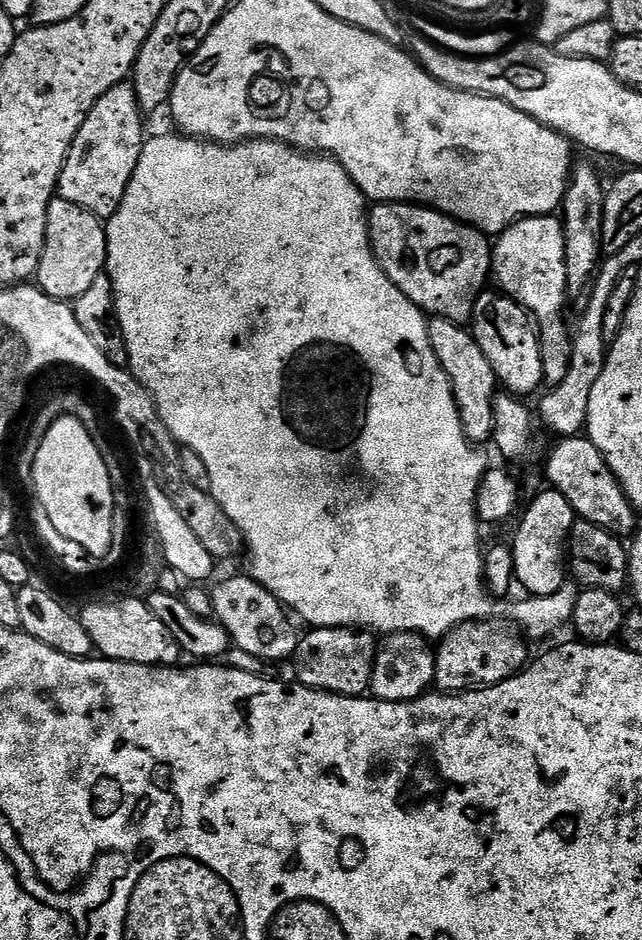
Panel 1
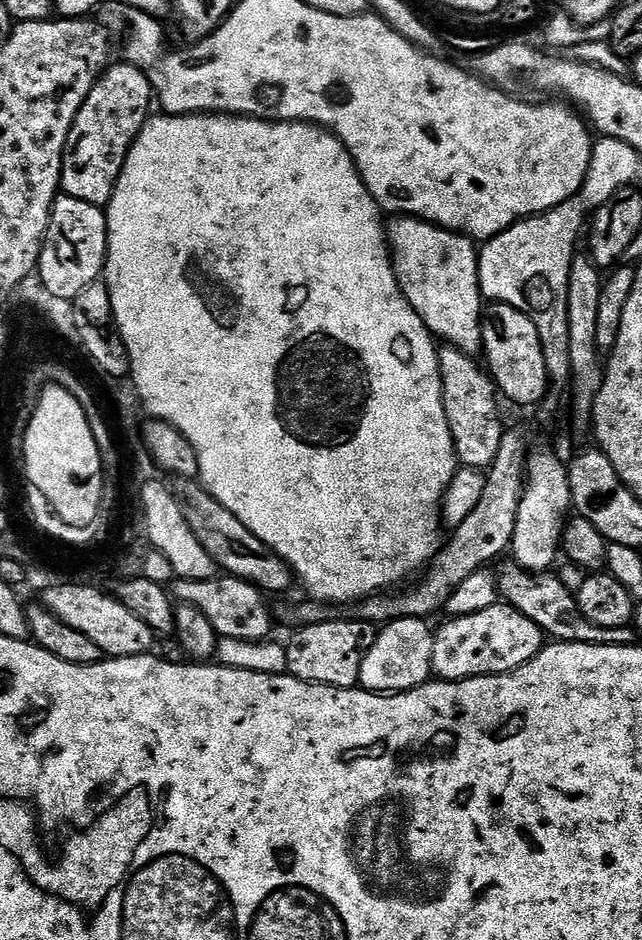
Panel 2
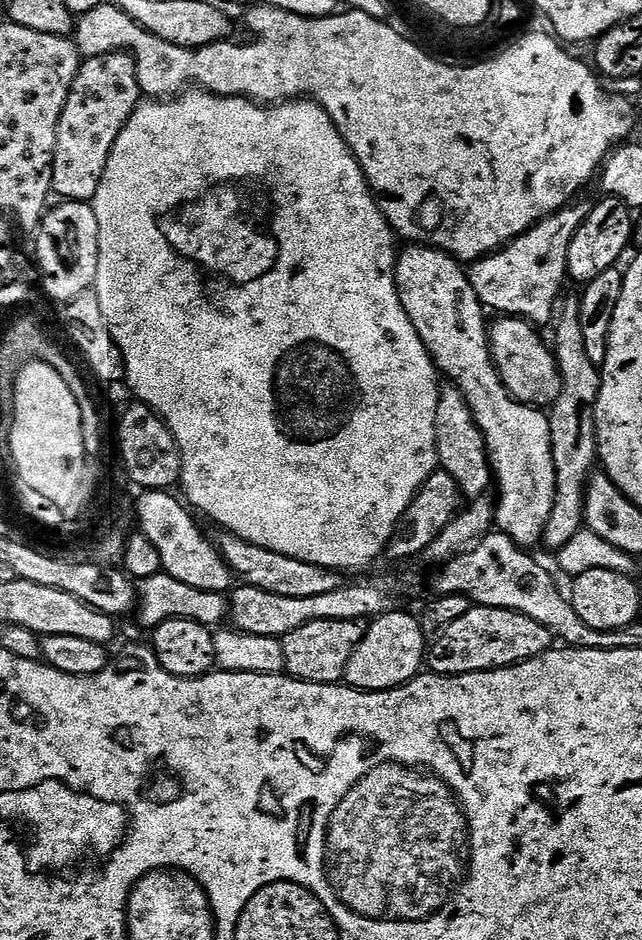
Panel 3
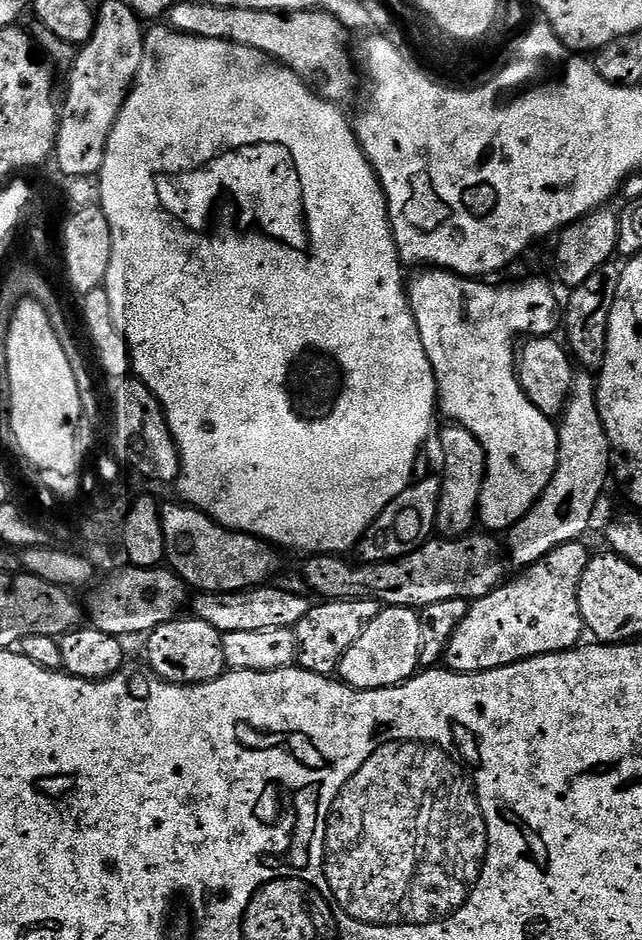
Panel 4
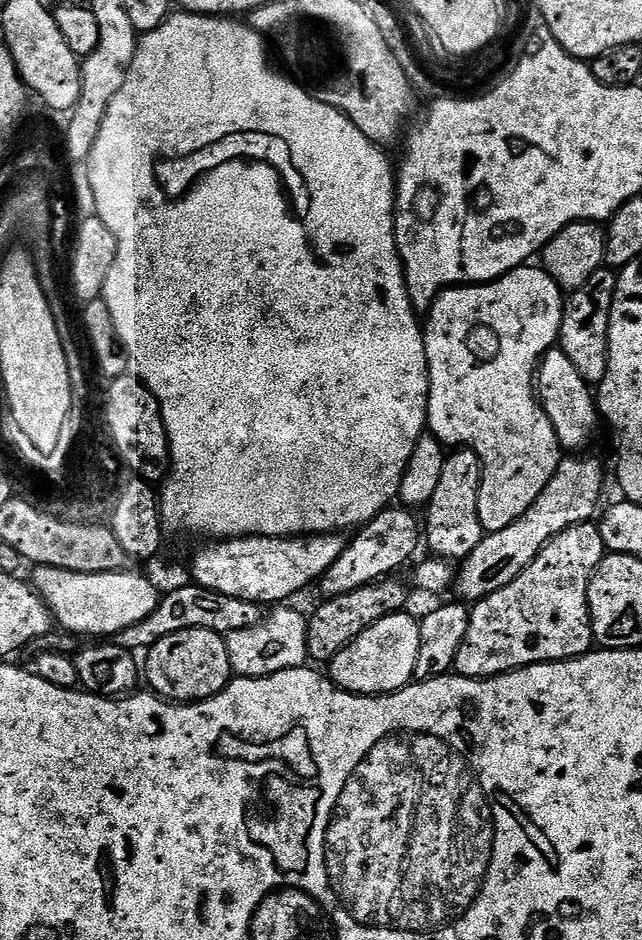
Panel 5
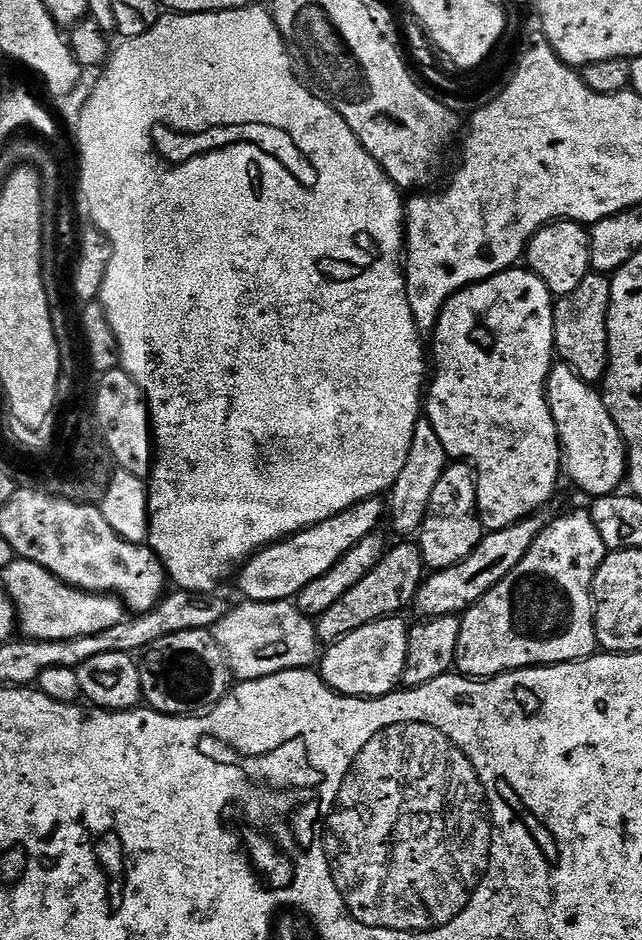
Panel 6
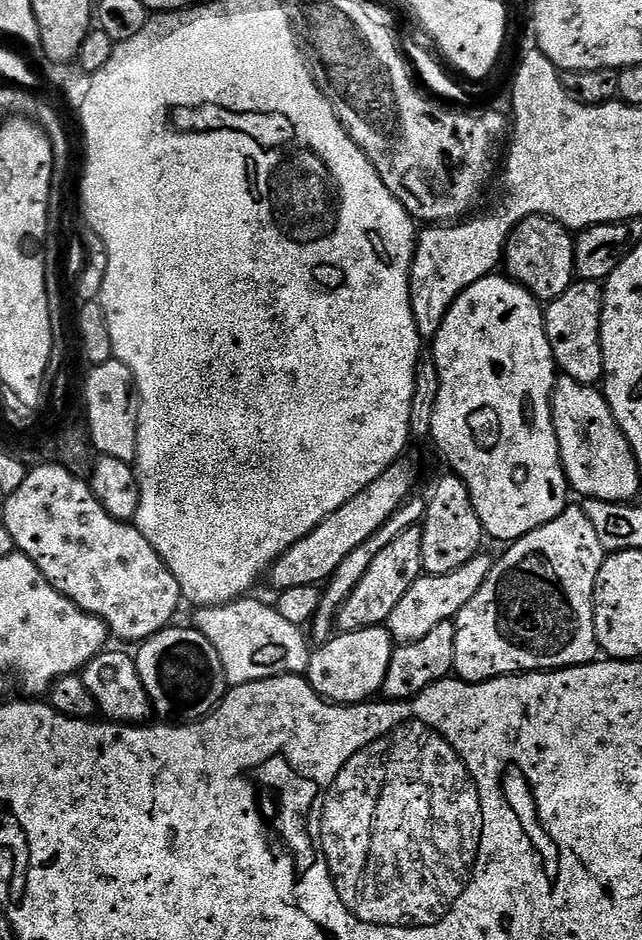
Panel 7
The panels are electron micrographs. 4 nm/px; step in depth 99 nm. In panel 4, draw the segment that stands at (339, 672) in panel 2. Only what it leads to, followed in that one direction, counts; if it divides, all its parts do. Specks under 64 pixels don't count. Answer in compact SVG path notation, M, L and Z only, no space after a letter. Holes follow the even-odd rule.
M324 600L317 608L316 605L309 607L306 618L302 618L302 622L298 622L294 629L296 634L295 663L307 672L313 672L319 676L332 676L337 671L340 659L346 654L346 650L354 646L358 638L362 638L362 630L366 630L366 626L370 626L370 622L378 618L380 611L382 611L382 606L376 600Z

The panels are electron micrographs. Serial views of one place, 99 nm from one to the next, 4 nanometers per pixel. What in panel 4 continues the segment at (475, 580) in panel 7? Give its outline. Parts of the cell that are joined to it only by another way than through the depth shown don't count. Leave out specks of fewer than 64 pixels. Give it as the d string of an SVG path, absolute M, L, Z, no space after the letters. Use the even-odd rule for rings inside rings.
M584 370L575 373L572 399L558 424L560 460L548 489L535 508L507 533L507 555L508 552L512 555L513 562L520 570L538 563L543 556L549 556L563 544L574 544L584 538L580 536L587 534L588 527L592 524L592 515L600 504L600 495L608 484L608 471L612 468L614 449L608 438L608 431L600 421L597 381L593 377L591 380L587 375L591 376Z

